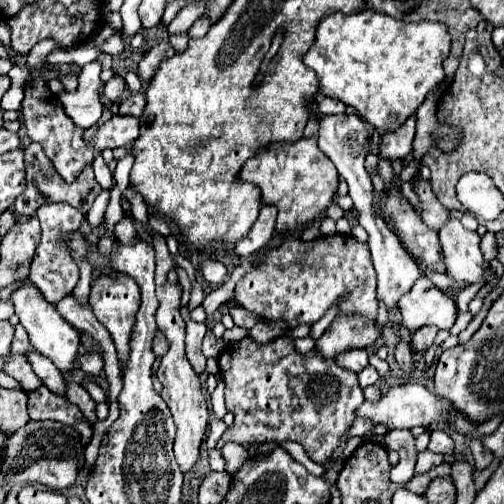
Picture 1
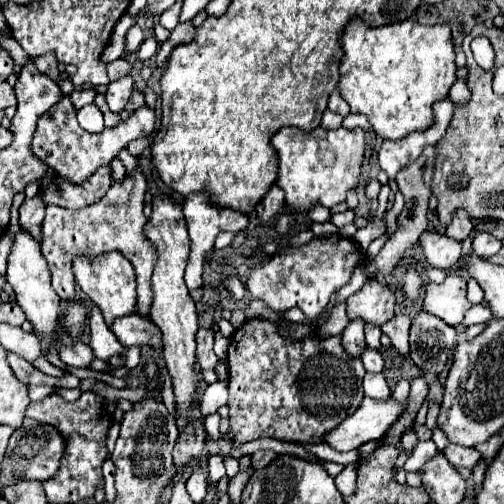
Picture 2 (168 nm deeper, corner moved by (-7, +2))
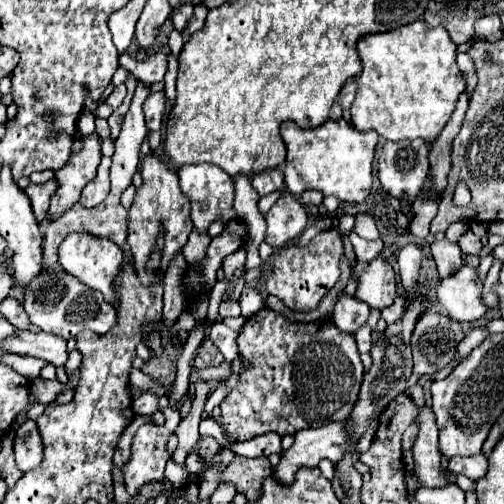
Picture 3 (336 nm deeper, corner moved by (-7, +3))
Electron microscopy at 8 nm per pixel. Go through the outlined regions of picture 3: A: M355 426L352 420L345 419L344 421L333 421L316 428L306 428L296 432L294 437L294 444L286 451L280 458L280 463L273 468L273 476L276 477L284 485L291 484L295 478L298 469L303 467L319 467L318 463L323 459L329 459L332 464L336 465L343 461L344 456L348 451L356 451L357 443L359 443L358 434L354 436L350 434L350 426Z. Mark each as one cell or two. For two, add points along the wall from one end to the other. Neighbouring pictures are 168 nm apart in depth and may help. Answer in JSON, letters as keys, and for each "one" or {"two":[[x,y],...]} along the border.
{"A":"one"}

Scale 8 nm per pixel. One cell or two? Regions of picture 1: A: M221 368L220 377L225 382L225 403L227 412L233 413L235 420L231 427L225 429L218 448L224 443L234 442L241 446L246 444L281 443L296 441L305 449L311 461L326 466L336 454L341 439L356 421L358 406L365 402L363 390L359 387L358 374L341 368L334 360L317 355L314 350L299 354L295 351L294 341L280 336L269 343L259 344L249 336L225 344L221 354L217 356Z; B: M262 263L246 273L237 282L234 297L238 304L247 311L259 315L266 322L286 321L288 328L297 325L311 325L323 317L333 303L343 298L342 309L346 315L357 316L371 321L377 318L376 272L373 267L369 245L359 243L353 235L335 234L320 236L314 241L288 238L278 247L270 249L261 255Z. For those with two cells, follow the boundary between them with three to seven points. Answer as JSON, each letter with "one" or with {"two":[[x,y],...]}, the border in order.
{"A":"one","B":"one"}

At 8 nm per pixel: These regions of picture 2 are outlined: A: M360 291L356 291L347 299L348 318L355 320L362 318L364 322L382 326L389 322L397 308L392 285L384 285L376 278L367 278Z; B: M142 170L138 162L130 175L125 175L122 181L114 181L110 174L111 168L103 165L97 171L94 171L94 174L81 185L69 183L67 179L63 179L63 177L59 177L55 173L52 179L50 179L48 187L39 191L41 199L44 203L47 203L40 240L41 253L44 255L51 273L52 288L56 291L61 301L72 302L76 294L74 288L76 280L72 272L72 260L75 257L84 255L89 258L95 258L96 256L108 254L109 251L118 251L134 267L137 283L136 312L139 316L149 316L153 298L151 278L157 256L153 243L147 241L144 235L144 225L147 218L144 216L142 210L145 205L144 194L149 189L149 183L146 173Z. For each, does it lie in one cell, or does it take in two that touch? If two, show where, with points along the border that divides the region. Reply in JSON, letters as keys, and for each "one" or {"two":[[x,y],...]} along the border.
{"A":"one","B":{"two":[[113,180],[99,200],[87,206],[73,209],[55,203],[47,204]]}}

